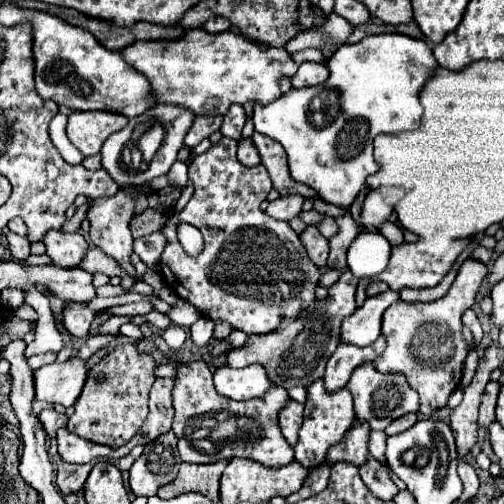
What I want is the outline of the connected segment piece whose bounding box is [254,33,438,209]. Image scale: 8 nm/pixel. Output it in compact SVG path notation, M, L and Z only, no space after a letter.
M382 33L382 35L368 35L364 37L362 41L358 43L344 43L336 53L334 57L330 57L326 61L326 67L330 71L330 77L326 79L326 83L322 85L316 85L316 87L304 87L304 89L290 89L288 93L284 93L280 99L268 103L268 105L254 105L254 129L262 135L268 135L272 137L274 141L278 141L286 155L288 155L288 171L290 171L290 177L298 183L304 183L308 185L310 189L314 189L314 193L318 195L318 199L322 199L324 203L330 203L330 205L336 205L336 207L342 207L342 209L348 209L354 199L362 193L362 189L366 187L366 179L368 175L376 173L380 167L374 158L372 139L380 133L398 133L398 131L408 131L408 129L416 129L420 125L420 115L422 115L422 105L420 105L420 87L432 77L432 71L438 67L430 47L422 41L422 39L412 39L412 37L406 37L406 35L400 35L400 33Z

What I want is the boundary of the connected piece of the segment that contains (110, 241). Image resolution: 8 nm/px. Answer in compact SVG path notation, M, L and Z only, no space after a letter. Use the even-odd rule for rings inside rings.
M120 189L114 197L92 201L88 209L92 243L116 261L120 261L120 265L132 277L136 277L130 263L130 255L134 253L130 235L130 219L134 217L134 207L136 199Z

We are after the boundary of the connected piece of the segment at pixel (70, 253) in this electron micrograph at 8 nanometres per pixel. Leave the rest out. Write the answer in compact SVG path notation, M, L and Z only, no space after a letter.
M52 229L44 235L42 241L50 259L58 267L76 267L88 249L88 241L80 233L64 233Z

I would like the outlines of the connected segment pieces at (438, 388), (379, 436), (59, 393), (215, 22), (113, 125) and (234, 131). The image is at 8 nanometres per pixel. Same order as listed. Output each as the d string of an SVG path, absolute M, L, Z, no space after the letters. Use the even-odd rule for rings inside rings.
M466 259L462 263L462 267L458 269L458 275L450 287L450 291L442 297L436 299L432 303L406 303L406 301L398 301L394 305L388 307L388 311L382 317L382 335L386 337L386 349L382 353L380 359L372 361L372 365L376 367L376 371L380 373L392 373L392 375L404 375L408 385L420 395L420 409L418 413L422 417L432 417L434 411L442 409L448 405L448 397L450 393L458 387L460 379L462 379L462 365L468 357L470 345L464 341L462 337L462 315L466 309L470 309L476 301L476 295L484 283L488 275L488 267L480 261L474 259ZM424 323L436 323L436 325L448 325L454 337L454 355L448 363L440 365L440 367L424 367L420 363L420 359L416 359L416 355L412 355L412 349L408 347L408 343L412 343L412 337L416 333L416 327L424 325Z
M372 431L370 433L370 439L368 439L368 451L380 459L382 463L386 461L384 459L384 439L386 439L386 433L384 431Z
M70 357L64 363L44 365L34 371L36 383L36 401L60 403L72 407L80 397L80 391L86 383L88 363L80 357Z
M216 17L216 19L210 19L210 21L204 25L204 29L206 29L208 33L222 33L222 31L228 31L228 29L230 29L230 23L228 23L228 19L224 19L224 17Z
M74 111L68 117L68 139L80 153L96 155L108 135L124 129L128 119L124 115L112 115L108 111Z
M232 105L228 109L228 113L224 115L224 123L220 127L220 133L224 137L230 137L230 139L240 139L240 133L242 133L242 127L244 127L244 121L246 121L246 115L244 115L244 107L242 105Z

